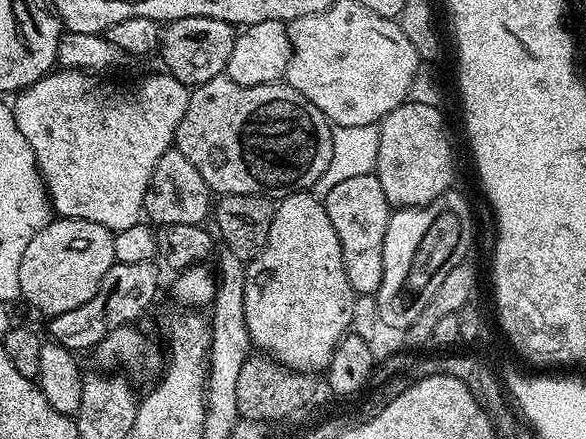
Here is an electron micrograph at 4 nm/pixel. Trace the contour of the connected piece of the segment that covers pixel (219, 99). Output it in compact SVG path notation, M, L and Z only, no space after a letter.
M221 76L189 93L186 116L182 116L182 124L178 124L174 146L190 160L190 164L194 164L194 168L198 168L198 176L206 180L213 195L262 194L279 200L299 190L311 191L322 172L326 172L332 155L332 132L333 127L325 114L318 112L318 108L287 81L243 86Z

